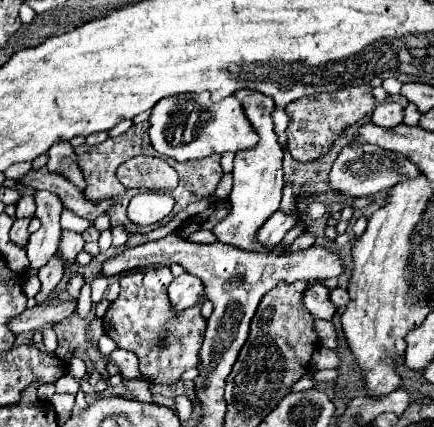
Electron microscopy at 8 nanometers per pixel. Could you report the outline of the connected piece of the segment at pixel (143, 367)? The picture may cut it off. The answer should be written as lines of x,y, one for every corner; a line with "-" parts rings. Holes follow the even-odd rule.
149,266
145,272
137,270
121,276
121,294
103,316
105,334
113,338
119,348
135,352
139,356
139,370
155,384
173,384
185,370
199,366
199,348
205,332
205,320
201,316
203,298
195,308
181,314
171,312
171,304
167,302
167,286
171,280
173,274
167,266
-
159,336
167,338
165,348
155,344

